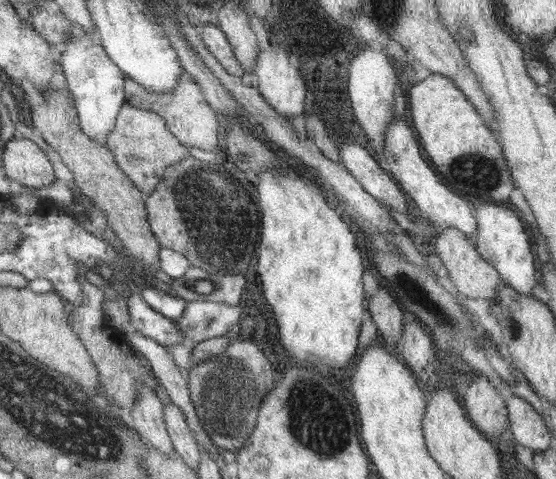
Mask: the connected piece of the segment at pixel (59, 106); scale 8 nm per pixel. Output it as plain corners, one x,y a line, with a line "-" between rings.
47,89
41,93
45,97
45,105
31,107
31,119
33,119
35,131
41,133
41,137
57,151
61,161
69,167
69,171
73,173
73,181
83,191
87,203
99,207
107,215
109,227
123,243
121,245
123,251
129,253
131,257
135,257
147,271
149,271
149,267
161,269
163,245
151,229
147,195
121,169
121,165
117,163
117,157
113,157
113,151
107,145
93,141
81,129
81,115
79,115
73,95
69,95
69,91

